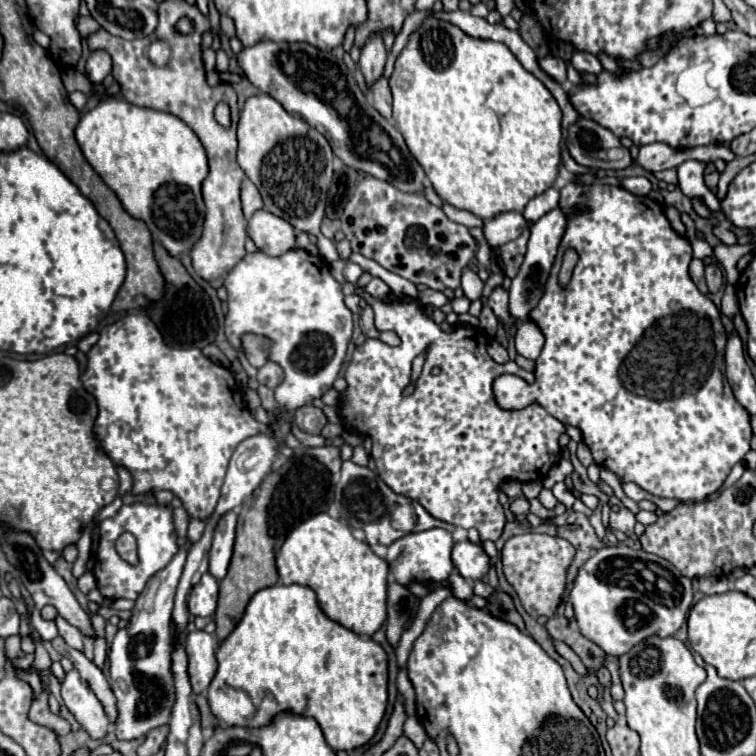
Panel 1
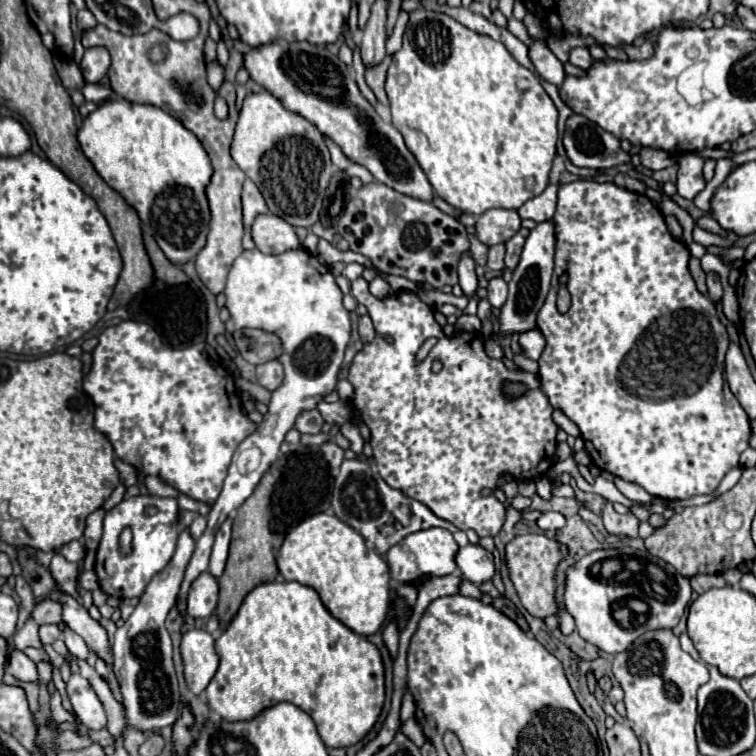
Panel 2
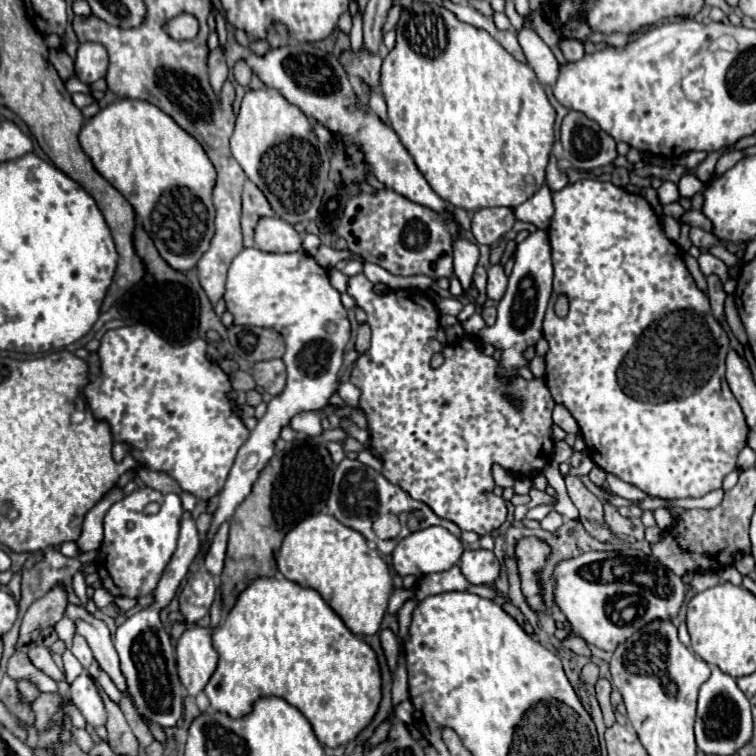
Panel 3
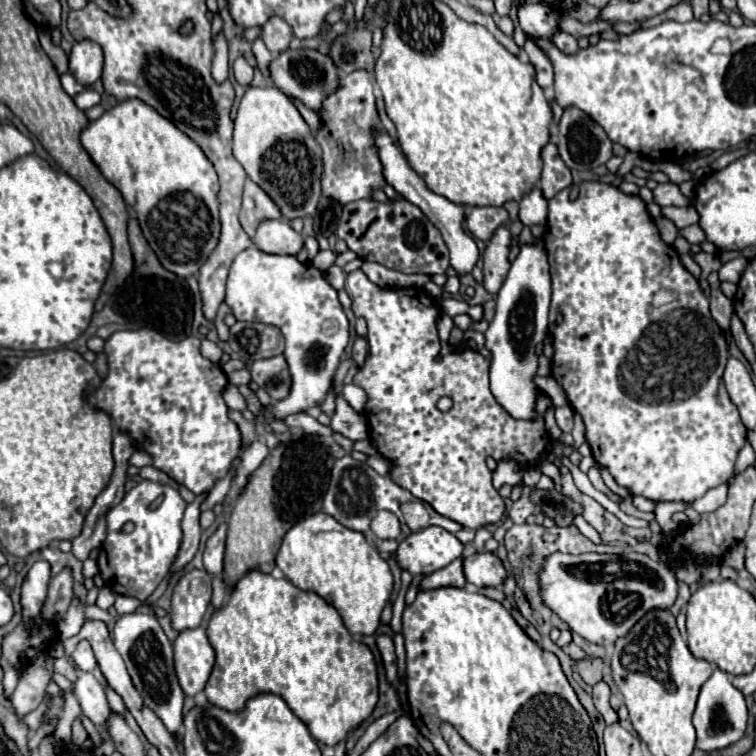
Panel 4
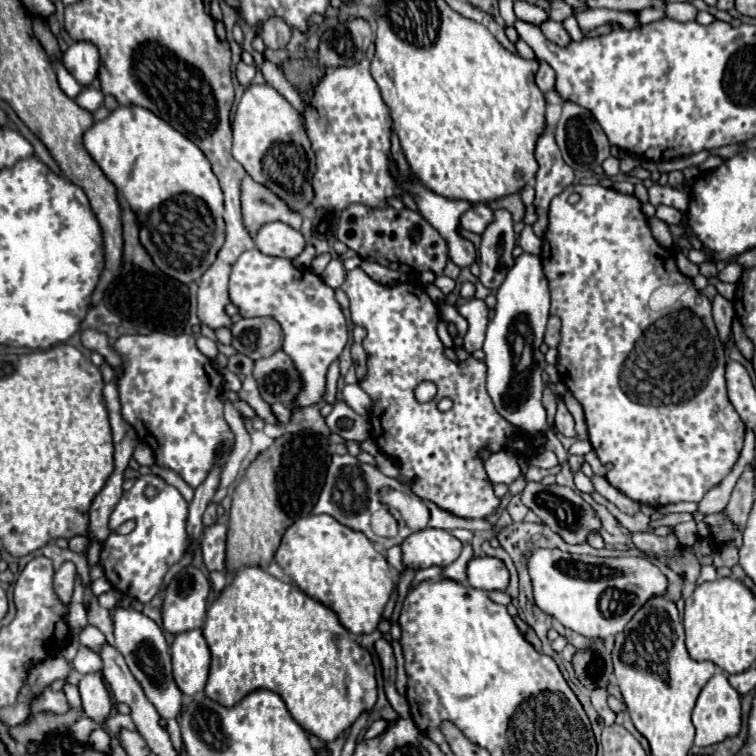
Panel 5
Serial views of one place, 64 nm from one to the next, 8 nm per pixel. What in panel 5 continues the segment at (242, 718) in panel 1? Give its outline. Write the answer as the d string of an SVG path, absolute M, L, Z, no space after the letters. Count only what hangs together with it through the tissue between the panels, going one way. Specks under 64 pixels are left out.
M248 566L234 574L232 586L226 586L210 604L202 632L212 652L210 676L204 692L210 700L226 708L236 706L254 690L272 690L282 696L292 718L306 732L330 744L344 734L358 716L370 712L376 704L376 670L370 652L350 638L334 610L310 598L294 584L270 576L262 568Z

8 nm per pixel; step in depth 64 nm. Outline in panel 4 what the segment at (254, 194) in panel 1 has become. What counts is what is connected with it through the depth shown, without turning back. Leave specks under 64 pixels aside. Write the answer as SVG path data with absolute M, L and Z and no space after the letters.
M246 178L244 200L242 200L242 210L240 210L240 224L242 224L244 232L252 238L258 224L262 220L270 220L270 218L280 218L278 206L270 200L270 196L258 184L254 184L250 178Z

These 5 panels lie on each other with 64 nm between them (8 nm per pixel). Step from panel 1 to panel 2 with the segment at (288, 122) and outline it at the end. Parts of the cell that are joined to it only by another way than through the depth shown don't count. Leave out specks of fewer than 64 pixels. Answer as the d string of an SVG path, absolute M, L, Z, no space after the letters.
M262 90L244 100L232 142L232 158L258 186L272 214L296 228L312 228L320 220L322 200L332 178L328 146L314 124L284 110L270 92Z

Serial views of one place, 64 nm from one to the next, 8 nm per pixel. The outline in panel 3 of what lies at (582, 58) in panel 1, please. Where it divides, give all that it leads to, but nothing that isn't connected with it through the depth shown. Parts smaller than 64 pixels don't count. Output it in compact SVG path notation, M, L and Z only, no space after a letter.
M568 38L568 40L562 40L560 42L560 50L562 50L562 54L564 54L564 58L568 60L568 62L576 62L576 60L582 60L584 58L584 46L578 42L578 40L574 40L574 38Z

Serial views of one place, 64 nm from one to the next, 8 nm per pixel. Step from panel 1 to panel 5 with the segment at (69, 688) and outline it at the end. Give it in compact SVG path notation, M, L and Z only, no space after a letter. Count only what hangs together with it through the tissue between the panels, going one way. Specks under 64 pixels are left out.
M98 674L82 676L78 688L80 688L84 714L92 718L94 722L104 722L112 710L112 702L110 702L110 694L104 686L102 676Z

